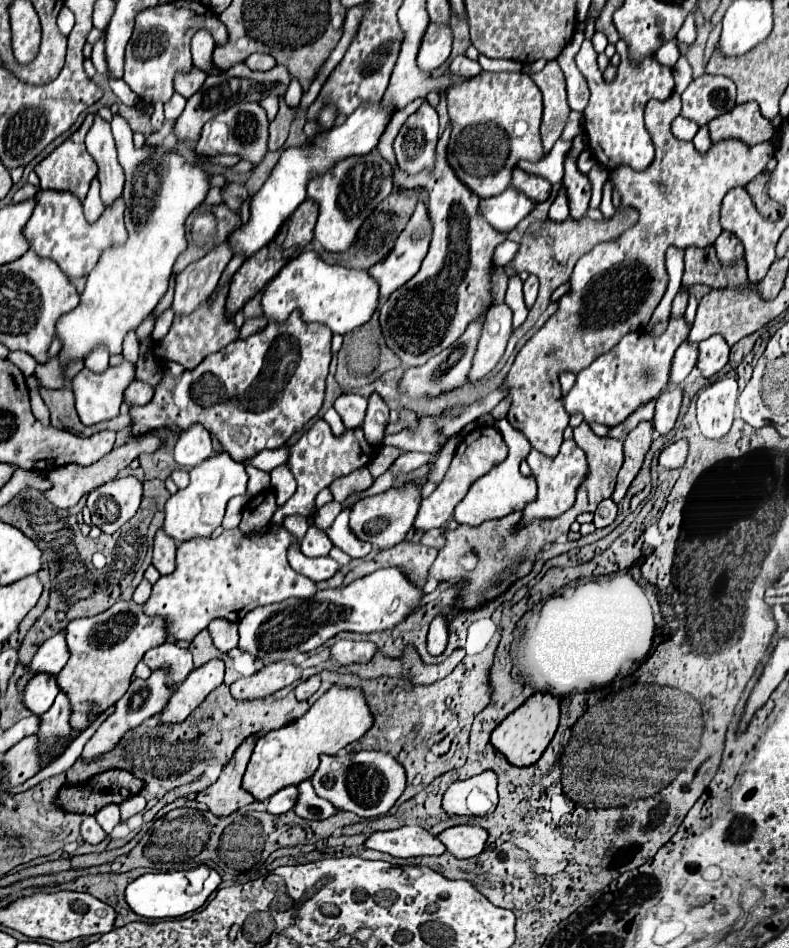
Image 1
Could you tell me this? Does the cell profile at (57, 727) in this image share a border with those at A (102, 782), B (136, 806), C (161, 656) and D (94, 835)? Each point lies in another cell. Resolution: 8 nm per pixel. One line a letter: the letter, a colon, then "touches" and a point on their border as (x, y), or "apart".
A: apart
B: apart
C: apart
D: apart

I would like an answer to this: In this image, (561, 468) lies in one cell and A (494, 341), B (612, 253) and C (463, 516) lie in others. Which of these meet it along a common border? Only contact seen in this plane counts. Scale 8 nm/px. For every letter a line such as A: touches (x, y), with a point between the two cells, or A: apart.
A: apart
B: touches (548, 455)
C: touches (536, 492)

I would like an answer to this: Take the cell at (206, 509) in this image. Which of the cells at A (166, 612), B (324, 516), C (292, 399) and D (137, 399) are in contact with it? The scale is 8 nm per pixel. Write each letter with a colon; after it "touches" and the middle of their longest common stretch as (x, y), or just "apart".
A: touches (194, 538)
B: apart
C: touches (232, 457)
D: apart

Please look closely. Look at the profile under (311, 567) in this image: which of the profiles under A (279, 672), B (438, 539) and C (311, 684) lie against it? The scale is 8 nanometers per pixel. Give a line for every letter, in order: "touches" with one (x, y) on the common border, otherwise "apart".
A: apart
B: apart
C: apart

